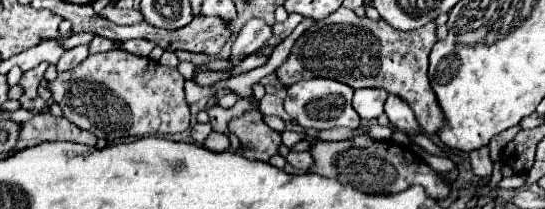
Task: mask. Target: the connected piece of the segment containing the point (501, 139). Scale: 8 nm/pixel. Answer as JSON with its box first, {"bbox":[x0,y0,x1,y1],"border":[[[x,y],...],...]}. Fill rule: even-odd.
{"bbox":[489,126,521,160],"border":[[[513,126],[513,128],[509,128],[509,130],[505,130],[505,132],[501,132],[501,134],[497,134],[491,142],[489,142],[489,148],[491,148],[491,158],[493,160],[497,160],[497,150],[501,150],[511,138],[515,138],[515,134],[521,130],[521,126]]]}

